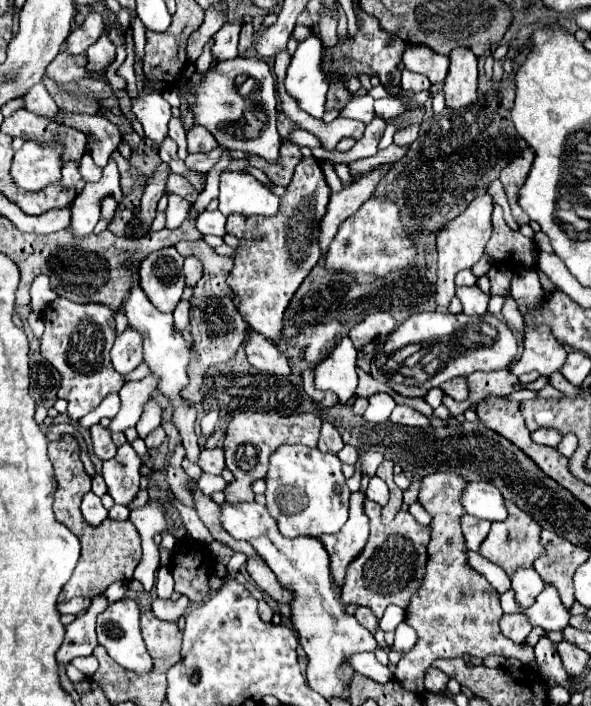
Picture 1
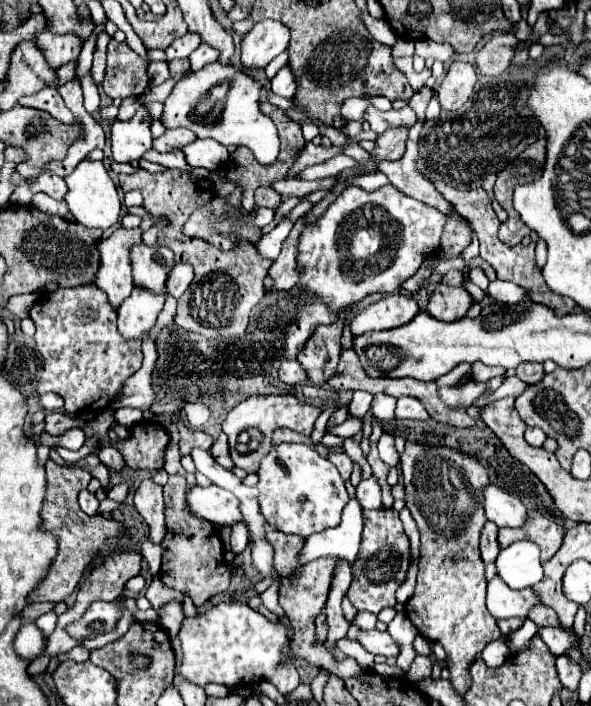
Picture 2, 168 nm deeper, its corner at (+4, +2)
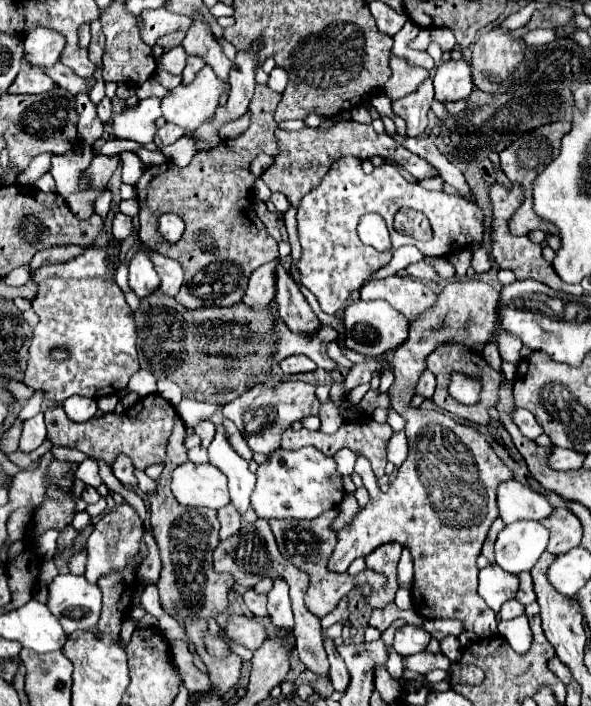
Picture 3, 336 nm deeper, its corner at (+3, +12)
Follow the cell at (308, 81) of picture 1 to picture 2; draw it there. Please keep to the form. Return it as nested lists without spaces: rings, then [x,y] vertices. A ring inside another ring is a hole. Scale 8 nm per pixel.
[[[286,64],[278,70],[278,74],[270,80],[270,86],[272,86],[272,92],[282,96],[282,98],[294,98],[296,96],[296,90],[298,90],[298,82],[294,78],[294,72],[292,68]]]

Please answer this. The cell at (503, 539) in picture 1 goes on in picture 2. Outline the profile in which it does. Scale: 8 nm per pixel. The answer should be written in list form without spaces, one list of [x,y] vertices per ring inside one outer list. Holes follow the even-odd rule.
[[[532,510],[532,512],[528,512],[524,526],[500,528],[498,530],[498,544],[500,544],[500,548],[506,548],[518,540],[536,542],[540,546],[540,560],[546,562],[560,548],[562,532],[564,532],[564,528],[560,524],[556,524],[556,522],[548,520],[546,516],[542,516],[540,512]]]

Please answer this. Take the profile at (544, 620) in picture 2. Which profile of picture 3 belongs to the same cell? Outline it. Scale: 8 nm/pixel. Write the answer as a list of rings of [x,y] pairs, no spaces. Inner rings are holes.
[[[519,572],[517,574],[517,578],[519,578],[519,592],[517,592],[517,600],[521,602],[521,604],[531,604],[531,602],[535,602],[535,592],[533,592],[533,582],[531,582],[531,574],[529,572]]]

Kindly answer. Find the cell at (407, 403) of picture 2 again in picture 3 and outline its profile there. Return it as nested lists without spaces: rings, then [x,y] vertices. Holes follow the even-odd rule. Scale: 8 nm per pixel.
[[[425,370],[425,372],[421,374],[421,378],[419,378],[419,384],[417,384],[417,390],[415,390],[415,392],[417,392],[419,396],[425,396],[427,400],[431,400],[433,390],[435,390],[435,376],[433,376],[433,372]]]

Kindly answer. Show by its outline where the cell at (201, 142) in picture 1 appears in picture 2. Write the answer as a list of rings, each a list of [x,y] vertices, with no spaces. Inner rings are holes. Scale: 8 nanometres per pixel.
[[[172,128],[172,130],[166,130],[158,140],[154,140],[154,150],[170,152],[170,150],[176,150],[176,148],[184,148],[184,146],[192,144],[194,140],[196,140],[196,134],[192,134],[192,130]]]

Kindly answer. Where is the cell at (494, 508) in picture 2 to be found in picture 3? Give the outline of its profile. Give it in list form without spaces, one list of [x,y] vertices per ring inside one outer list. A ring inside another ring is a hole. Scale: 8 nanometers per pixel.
[[[509,480],[499,486],[497,506],[499,506],[499,516],[503,518],[505,524],[517,520],[541,522],[549,518],[553,512],[551,502],[543,494],[523,486],[517,480]]]

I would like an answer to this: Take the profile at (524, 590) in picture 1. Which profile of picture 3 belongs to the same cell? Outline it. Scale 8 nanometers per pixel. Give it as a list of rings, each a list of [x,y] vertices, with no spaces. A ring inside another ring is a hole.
[[[519,520],[507,524],[495,542],[497,564],[511,572],[529,572],[549,542],[549,530],[535,520]]]

